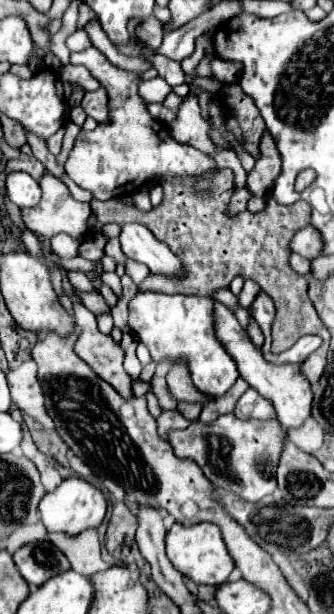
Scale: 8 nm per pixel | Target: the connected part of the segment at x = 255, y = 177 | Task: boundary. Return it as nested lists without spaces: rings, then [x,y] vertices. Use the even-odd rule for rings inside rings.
[[[265,131],[261,137],[261,157],[255,163],[255,169],[247,175],[247,189],[255,197],[267,197],[271,191],[271,183],[279,177],[279,171],[281,171],[279,151],[275,147],[275,141],[271,139],[271,133]]]

